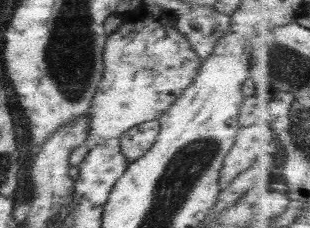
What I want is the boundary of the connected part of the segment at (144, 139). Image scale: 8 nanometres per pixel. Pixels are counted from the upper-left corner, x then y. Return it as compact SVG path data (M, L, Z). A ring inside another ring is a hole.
M159 120L146 121L129 128L119 137L120 152L125 156L127 162L137 161L143 157L144 153L155 143L155 138L159 135Z

